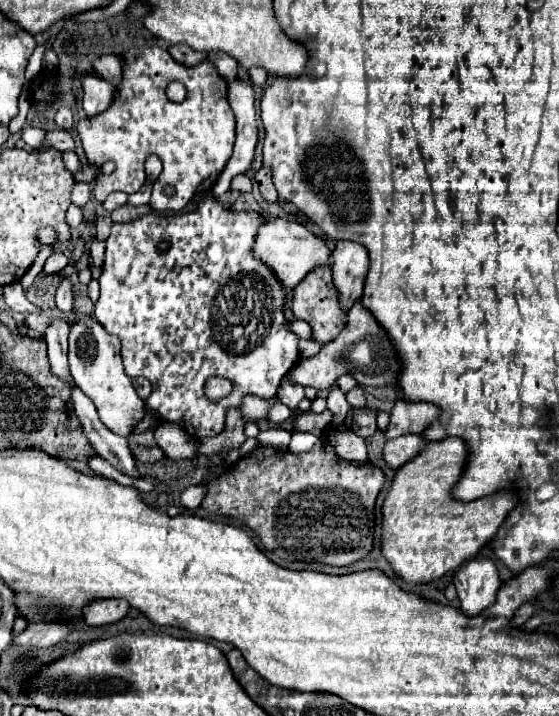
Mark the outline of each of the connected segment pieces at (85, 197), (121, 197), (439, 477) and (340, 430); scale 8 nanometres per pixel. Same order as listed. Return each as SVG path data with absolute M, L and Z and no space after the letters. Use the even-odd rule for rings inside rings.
M77 182L73 186L73 192L71 192L71 202L75 206L85 206L89 202L89 196L91 196L91 188L89 188L89 182Z
M113 192L113 194L109 194L109 198L103 202L103 208L105 208L107 212L111 212L111 210L115 210L117 206L125 204L125 202L127 202L127 194L123 194L123 192Z
M445 438L427 444L413 460L397 470L381 506L381 552L397 578L413 584L429 584L457 570L493 540L505 516L515 506L517 498L509 490L467 504L453 500L451 490L463 474L465 460L465 442L461 438Z
M331 388L327 396L327 410L333 414L333 426L329 427L328 440L333 444L335 452L345 460L368 464L365 442L351 429L353 412L339 388Z

